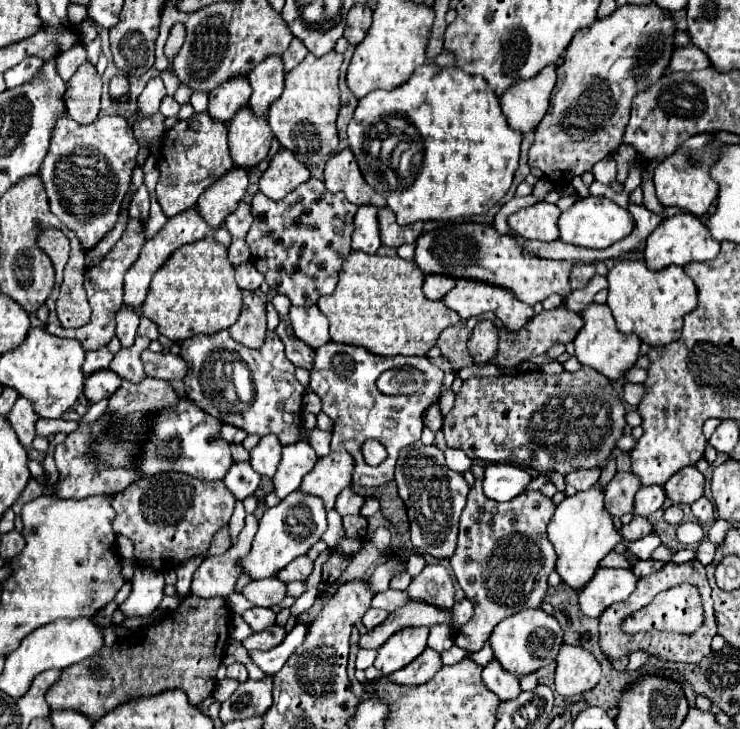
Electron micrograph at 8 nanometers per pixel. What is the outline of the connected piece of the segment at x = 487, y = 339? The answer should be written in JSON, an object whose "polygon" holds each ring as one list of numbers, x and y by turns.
{"polygon":[[482,320,472,332,472,340,468,342,468,350,472,350,474,360,478,364,486,364,486,360,496,356,498,348,498,330,492,322]]}

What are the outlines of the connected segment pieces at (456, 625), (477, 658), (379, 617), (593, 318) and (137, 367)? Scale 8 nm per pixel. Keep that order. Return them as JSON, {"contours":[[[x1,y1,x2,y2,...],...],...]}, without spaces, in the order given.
{"contours":[[[462,600,456,602,452,606,452,628,460,630,464,626,464,622,468,622,472,616,472,602,470,600]],[[489,640,480,651,471,654,469,658,482,667,486,666,493,659,493,652]],[[370,608,370,610,364,614,364,618,362,618,362,624,366,626,366,630,372,630,372,628,376,628,378,624,382,624,386,618,388,618,388,612,386,612,386,610]],[[590,304,586,310,580,312,580,316,584,318,584,326,574,340,578,362,582,366,594,368,596,372,600,372,612,382,624,378,624,374,636,366,636,360,640,356,640,338,634,334,624,336,622,332,618,332,610,308,606,304]],[[136,336,132,348,122,348,112,364,110,364,110,370,116,372,120,378,128,380,128,382,134,382,138,384,140,380,146,378,146,372,144,372,144,366,142,366,142,360,140,360,140,352,146,350,150,344,150,338,146,336]]]}

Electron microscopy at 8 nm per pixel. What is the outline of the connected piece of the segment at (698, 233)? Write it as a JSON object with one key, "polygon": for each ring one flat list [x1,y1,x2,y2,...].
{"polygon":[[682,212,678,216,672,218,664,218,658,228,648,236,646,240,646,248,644,248,644,262,648,266,648,270,658,272,664,270,672,264,676,266,686,266,690,262,704,262,704,260,712,260,718,256,720,244,716,240,712,240,712,236,708,236,708,228,690,212]]}

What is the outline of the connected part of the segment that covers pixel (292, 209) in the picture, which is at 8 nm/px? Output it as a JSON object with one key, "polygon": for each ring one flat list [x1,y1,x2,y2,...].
{"polygon":[[316,178,300,184,284,200,272,202,256,192,252,200,254,222,246,236,252,252,252,264,266,276,270,290,290,298,294,306,314,306,320,296,332,294,338,284,342,262,350,256,352,218,356,206,348,204,344,194,330,194]]}

